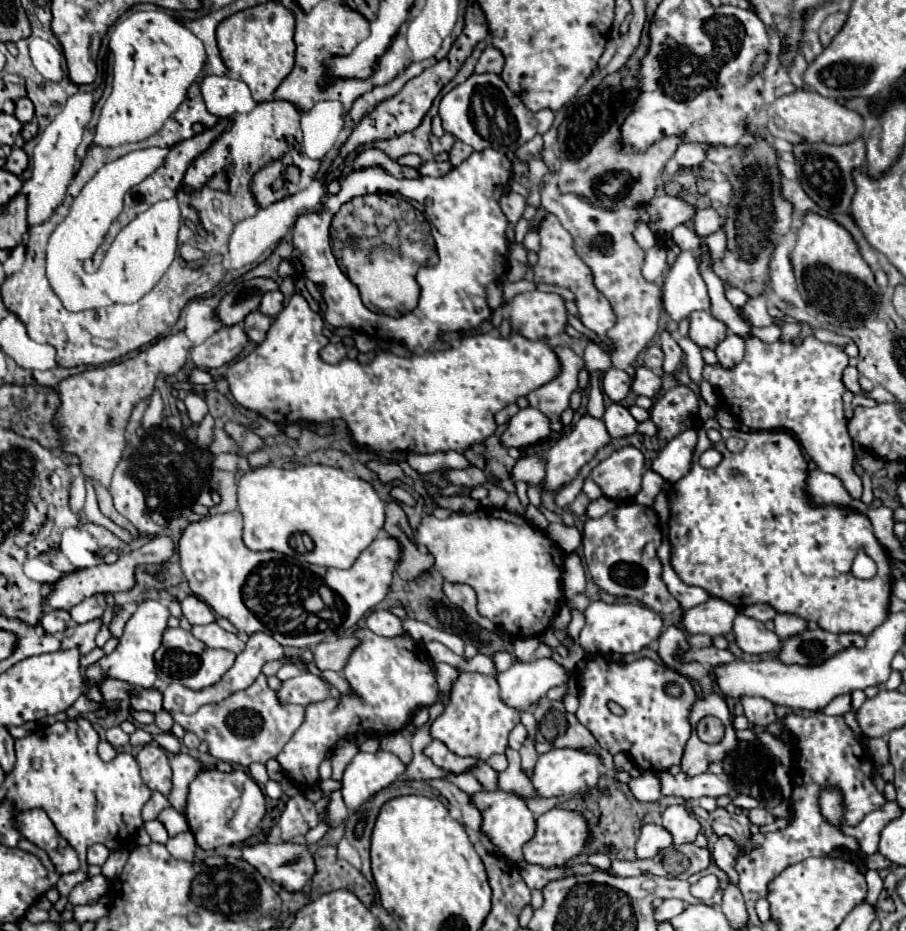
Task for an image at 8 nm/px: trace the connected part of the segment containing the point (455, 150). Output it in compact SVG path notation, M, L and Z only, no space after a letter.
M456 140L454 146L452 146L452 150L450 150L450 164L452 164L452 166L458 166L458 164L464 162L464 158L468 158L472 152L474 152L474 150L472 150L470 146L466 146L464 142Z

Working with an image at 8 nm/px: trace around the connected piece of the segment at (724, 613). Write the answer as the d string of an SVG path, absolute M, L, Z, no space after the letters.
M710 598L708 602L686 610L682 618L682 628L688 634L708 634L724 636L732 632L732 622L736 618L736 608L720 598Z

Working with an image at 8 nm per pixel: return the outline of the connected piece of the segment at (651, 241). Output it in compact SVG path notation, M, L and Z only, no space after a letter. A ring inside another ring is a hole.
M640 222L640 224L636 226L634 238L636 238L636 242L638 242L644 250L650 250L650 248L656 244L656 234L654 234L654 232L648 228L648 224L644 224L644 222Z

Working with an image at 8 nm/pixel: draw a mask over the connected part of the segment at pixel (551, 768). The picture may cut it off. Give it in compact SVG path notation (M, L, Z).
M572 748L550 750L550 752L538 756L532 776L528 776L528 778L530 778L538 798L570 796L570 794L576 794L578 790L596 786L596 782L600 778L600 762L602 760L598 754L590 754L590 752L582 752L582 750L572 750Z

